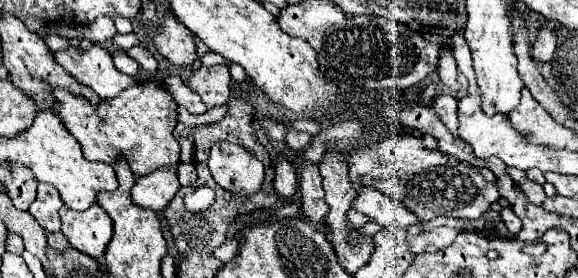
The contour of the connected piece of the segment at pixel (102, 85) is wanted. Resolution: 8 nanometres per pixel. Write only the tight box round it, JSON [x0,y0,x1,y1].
[52,45,138,99]

